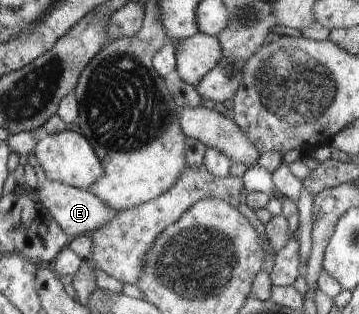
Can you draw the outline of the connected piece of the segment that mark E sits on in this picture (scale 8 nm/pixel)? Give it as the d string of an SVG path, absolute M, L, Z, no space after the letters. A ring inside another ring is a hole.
M47 179L43 185L37 185L34 193L37 194L38 200L49 211L59 227L72 238L83 234L91 235L92 232L105 226L109 220L112 220L119 213L88 190L74 188Z

